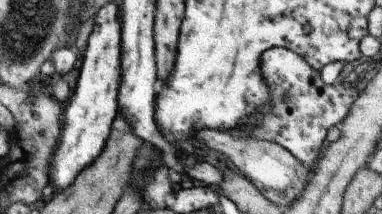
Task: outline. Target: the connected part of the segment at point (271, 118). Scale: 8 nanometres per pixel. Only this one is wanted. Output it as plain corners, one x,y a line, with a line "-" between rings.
282,46
266,49
260,55
258,70
270,94
270,107
260,116
260,124
252,128
251,137
275,142
301,163
314,164
326,145
327,129
341,123
361,91
343,84
340,78
325,84
317,70
295,52

